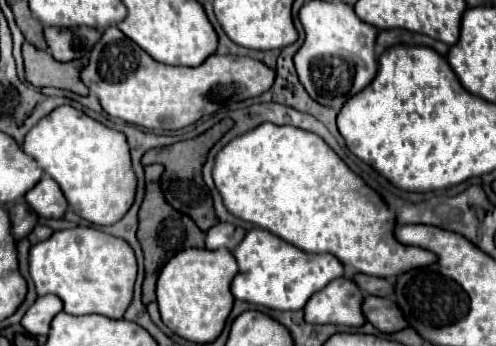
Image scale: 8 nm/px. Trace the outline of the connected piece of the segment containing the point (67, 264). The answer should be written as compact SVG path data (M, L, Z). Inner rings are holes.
M73 227L55 231L47 241L31 247L29 273L35 281L37 295L59 295L65 303L65 313L97 313L109 319L121 319L133 299L137 261L125 239L107 235L93 227Z

